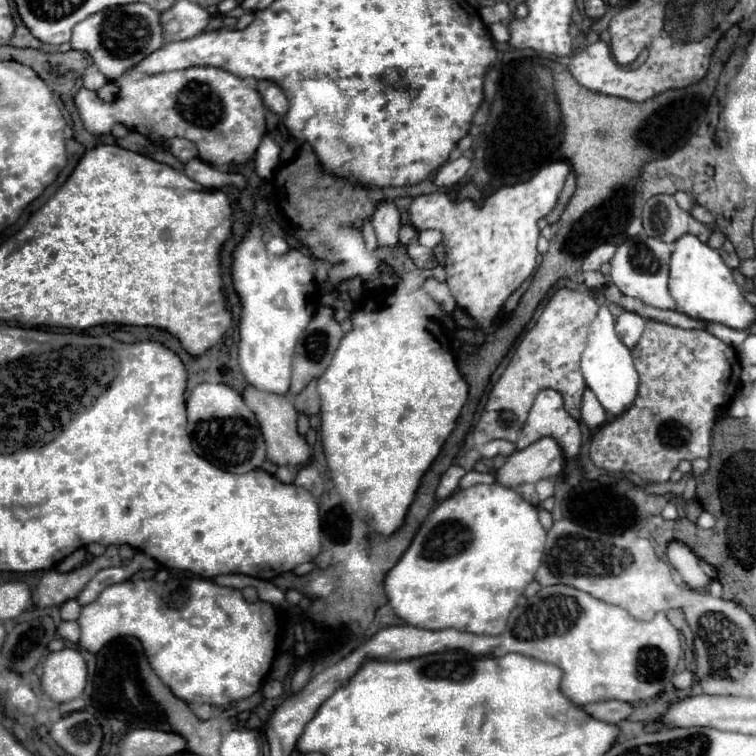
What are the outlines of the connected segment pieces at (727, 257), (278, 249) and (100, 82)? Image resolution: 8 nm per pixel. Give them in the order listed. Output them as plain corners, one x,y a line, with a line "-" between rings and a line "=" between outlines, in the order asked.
725,241
723,243
723,247
719,249
719,255
723,257
723,261
731,267
731,269
735,269
735,267
739,267
739,257
737,257
737,253
735,253
735,247
731,245
731,241
=
271,239
267,243
267,251
273,255
273,257
279,257
279,255
285,255
289,251
289,245
285,243
285,239
=
89,71
89,73
83,75
83,85
91,91
101,89
105,83
107,83
107,77
103,77
99,71

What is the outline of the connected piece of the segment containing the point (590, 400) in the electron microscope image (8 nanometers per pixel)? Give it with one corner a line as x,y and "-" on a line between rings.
585,389
583,403
581,403
581,419
587,427
597,429
607,421
607,411
601,407
597,397
591,393
591,389

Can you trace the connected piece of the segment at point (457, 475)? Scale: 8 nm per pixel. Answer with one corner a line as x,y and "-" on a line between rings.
451,465
443,475
441,475
441,481
437,485
437,491
435,491
435,497
437,499
447,499
457,487
459,487
459,479
465,475
465,469
459,467
459,465

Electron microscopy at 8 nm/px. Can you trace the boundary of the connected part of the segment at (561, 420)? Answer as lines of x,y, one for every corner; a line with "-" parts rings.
545,389
537,395
515,445
517,449
525,449
541,437
555,439
561,447
561,453
565,455
565,461
575,459
581,451
579,423
565,411
563,397
553,389

